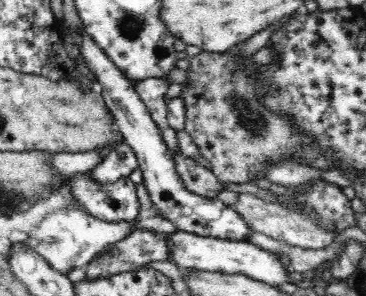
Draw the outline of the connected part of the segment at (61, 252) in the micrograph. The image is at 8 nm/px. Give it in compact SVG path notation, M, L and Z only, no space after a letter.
M79 208L57 211L40 224L38 231L31 238L25 238L25 243L42 254L53 268L67 274L73 268L87 267L95 256L103 253L114 244L126 241L129 236L139 230L143 219L145 218L141 218L138 213L131 220L107 222L96 219Z

